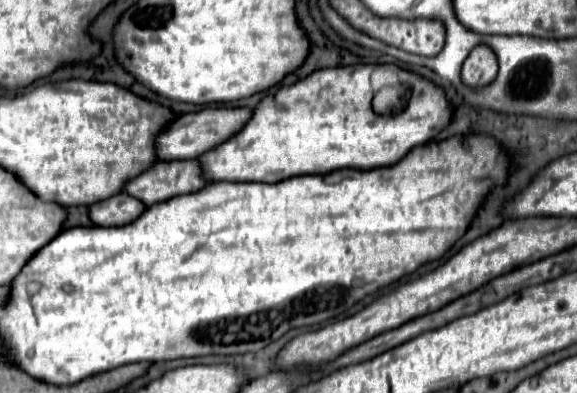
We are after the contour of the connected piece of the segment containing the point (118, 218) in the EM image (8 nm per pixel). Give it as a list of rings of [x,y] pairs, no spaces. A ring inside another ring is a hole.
[[[115,194],[107,200],[91,204],[87,210],[91,222],[97,226],[125,226],[127,222],[133,222],[145,206],[129,194]]]

